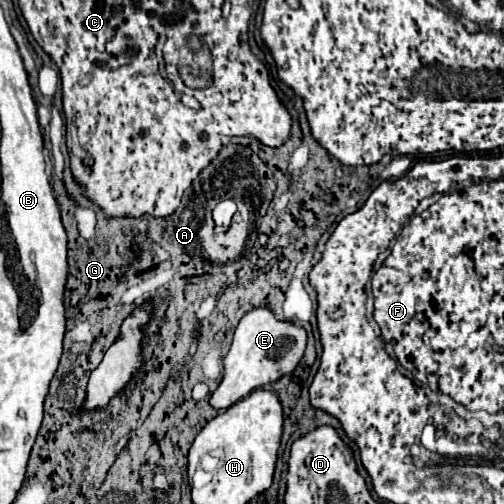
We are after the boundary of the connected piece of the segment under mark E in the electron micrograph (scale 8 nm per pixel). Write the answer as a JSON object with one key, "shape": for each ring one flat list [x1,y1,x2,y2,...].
{"shape":[[263,307,245,313,235,329,233,345,223,359,223,369,225,369,223,381,219,383,215,393,209,397,211,407,221,411,229,409,231,405,245,399,255,389,275,383,283,375,289,375,301,361,305,353,305,345,307,345,307,333,303,327,277,321,275,315]]}

